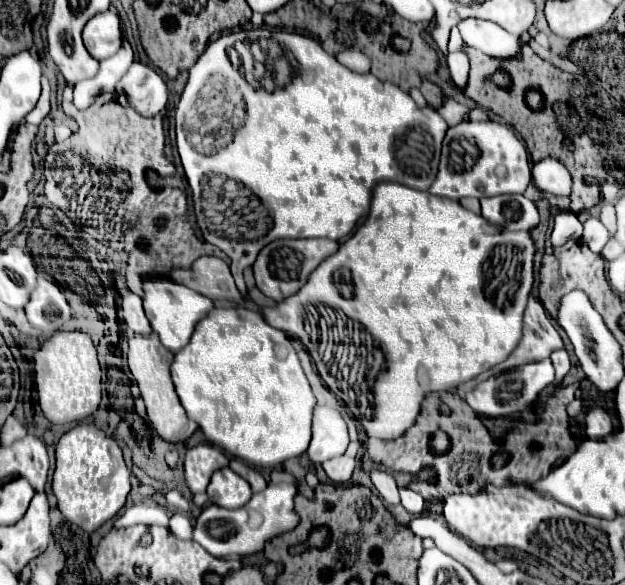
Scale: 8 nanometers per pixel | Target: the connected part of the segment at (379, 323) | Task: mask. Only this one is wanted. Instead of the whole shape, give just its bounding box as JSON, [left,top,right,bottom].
[261,183,535,439]

